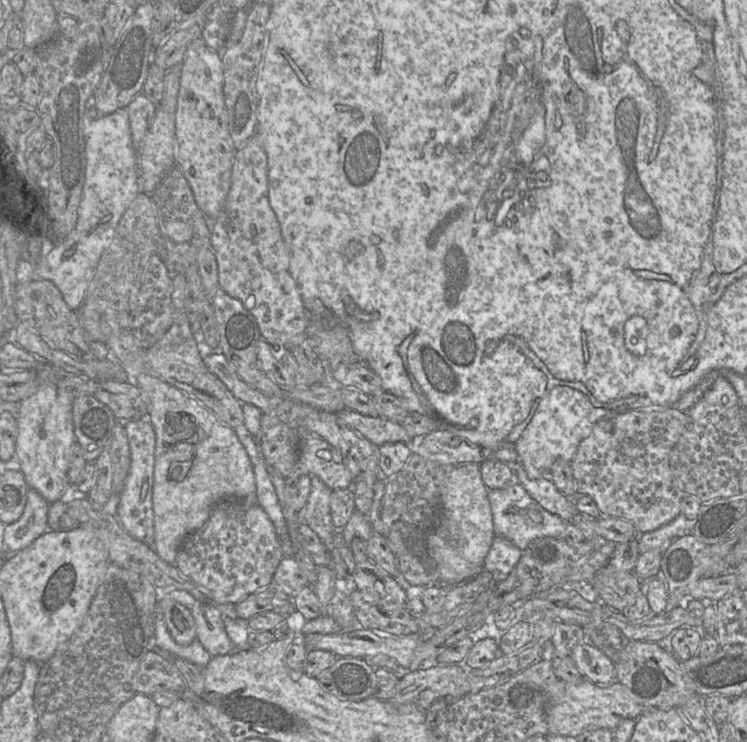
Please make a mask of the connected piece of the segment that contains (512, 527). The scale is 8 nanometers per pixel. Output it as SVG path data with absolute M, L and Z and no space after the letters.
M517 481L500 489L488 489L494 534L501 536L520 550L538 537L563 538L566 522L559 516L550 513L535 501Z

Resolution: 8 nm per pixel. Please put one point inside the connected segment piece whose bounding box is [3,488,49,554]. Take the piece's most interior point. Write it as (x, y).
(33, 523)

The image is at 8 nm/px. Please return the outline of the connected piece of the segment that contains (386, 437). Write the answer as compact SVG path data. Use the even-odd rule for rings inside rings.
M348 409L336 412L336 416L339 423L351 428L378 447L388 442L409 443L412 440L398 422L379 416L366 416Z

